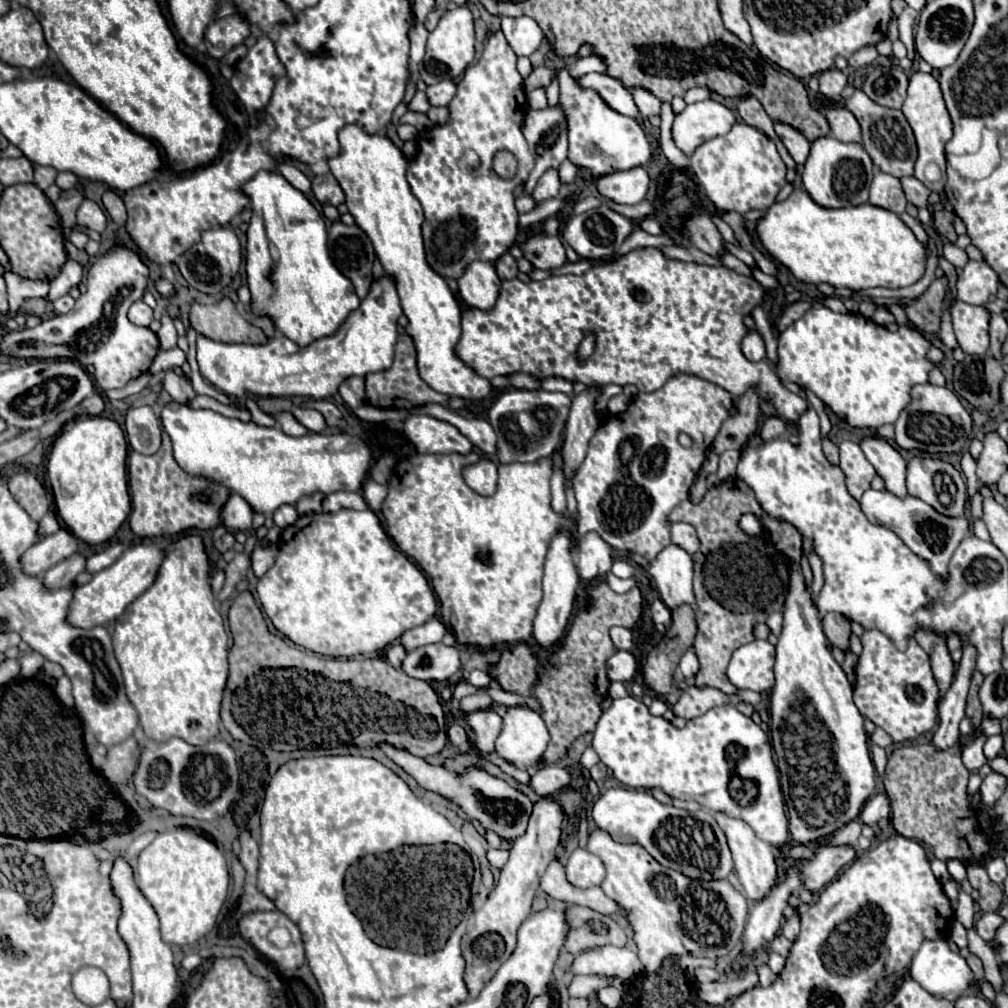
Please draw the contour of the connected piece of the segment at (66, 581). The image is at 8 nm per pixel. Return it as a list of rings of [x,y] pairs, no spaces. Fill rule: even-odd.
[[[75,553],[73,557],[57,563],[53,569],[43,573],[43,581],[45,585],[49,585],[49,589],[59,589],[59,587],[71,589],[73,579],[77,577],[77,573],[85,571],[85,565],[87,565],[87,559],[81,553]]]

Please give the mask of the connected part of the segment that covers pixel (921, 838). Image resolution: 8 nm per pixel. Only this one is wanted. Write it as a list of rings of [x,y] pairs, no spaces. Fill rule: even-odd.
[[[907,745],[893,751],[885,769],[885,789],[891,801],[891,823],[903,837],[925,843],[933,849],[941,861],[959,859],[967,865],[967,879],[973,889],[979,891],[981,911],[997,911],[1003,899],[1003,891],[987,877],[983,859],[989,853],[989,843],[983,833],[977,831],[979,797],[967,803],[967,769],[961,763],[957,745],[945,753],[933,749],[933,745]]]

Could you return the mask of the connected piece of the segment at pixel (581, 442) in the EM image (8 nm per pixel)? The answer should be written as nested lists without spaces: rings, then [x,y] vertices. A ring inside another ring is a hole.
[[[587,389],[581,395],[573,397],[571,413],[565,425],[565,439],[561,445],[561,457],[563,457],[563,475],[565,479],[573,479],[577,475],[579,465],[585,459],[585,453],[589,449],[589,441],[593,439],[599,419],[593,411],[593,397],[601,389]]]

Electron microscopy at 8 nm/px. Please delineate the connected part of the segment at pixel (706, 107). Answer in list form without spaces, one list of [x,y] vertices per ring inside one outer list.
[[[709,99],[687,105],[683,113],[677,113],[671,127],[671,135],[675,145],[687,157],[691,157],[699,145],[721,133],[727,133],[733,123],[735,113],[729,111],[725,105]]]

